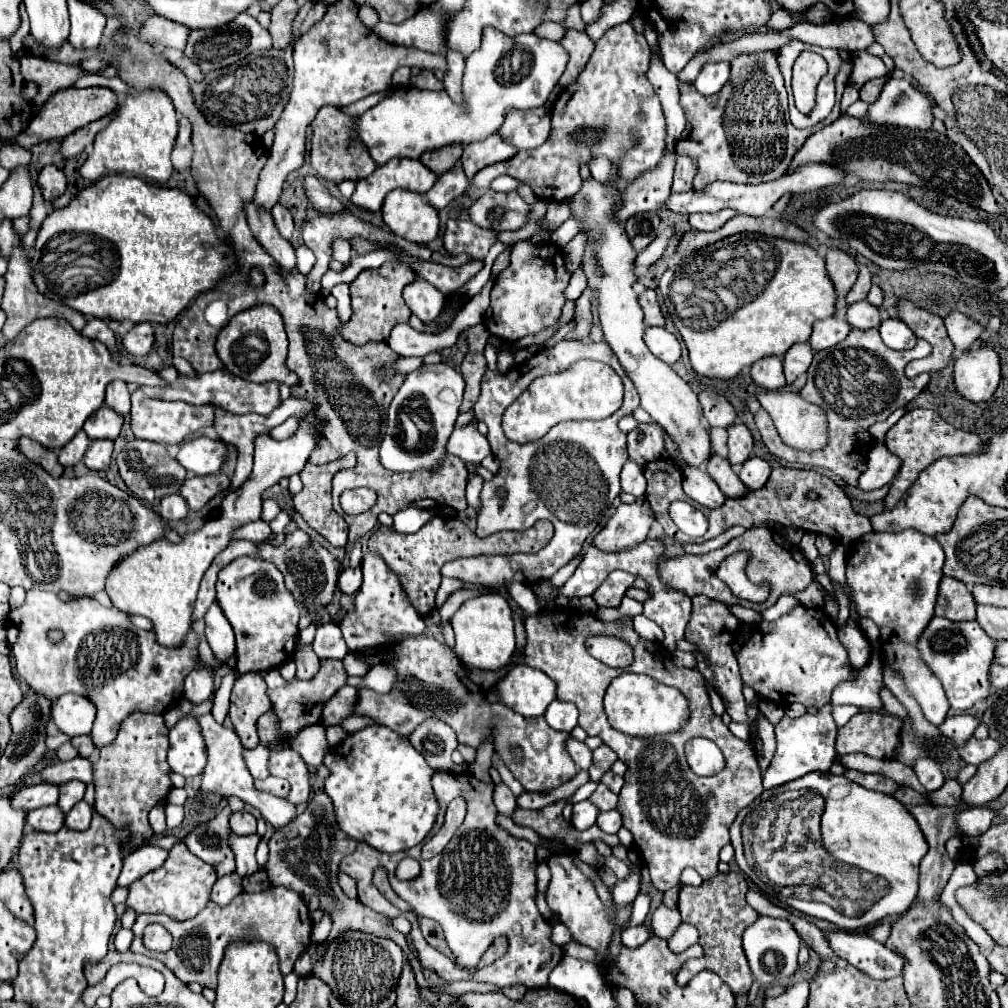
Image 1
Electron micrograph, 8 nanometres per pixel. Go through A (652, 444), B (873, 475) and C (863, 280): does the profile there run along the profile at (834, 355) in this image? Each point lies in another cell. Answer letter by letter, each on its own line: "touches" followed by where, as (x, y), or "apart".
A: apart
B: touches (867, 449)
C: apart

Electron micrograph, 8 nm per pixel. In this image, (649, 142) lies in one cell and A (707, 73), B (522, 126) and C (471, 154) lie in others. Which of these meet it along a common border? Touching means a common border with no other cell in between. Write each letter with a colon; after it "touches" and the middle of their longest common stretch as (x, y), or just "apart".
A: apart
B: touches (545, 139)
C: touches (493, 163)

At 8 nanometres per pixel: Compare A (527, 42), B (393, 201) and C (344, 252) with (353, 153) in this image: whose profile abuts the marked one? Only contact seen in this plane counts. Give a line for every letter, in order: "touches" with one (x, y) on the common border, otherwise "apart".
A: touches (364, 143)
B: apart
C: apart

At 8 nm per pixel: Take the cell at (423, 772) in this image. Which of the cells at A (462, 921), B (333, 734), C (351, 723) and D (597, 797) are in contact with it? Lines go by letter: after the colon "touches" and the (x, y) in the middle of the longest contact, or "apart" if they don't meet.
A: touches (382, 850)
B: touches (339, 743)
C: touches (364, 728)
D: apart

